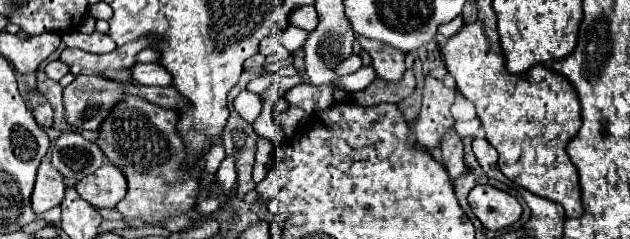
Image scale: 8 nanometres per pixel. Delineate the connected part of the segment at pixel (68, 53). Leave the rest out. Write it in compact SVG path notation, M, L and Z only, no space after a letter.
M140 38L138 42L130 42L108 54L92 54L80 48L64 48L60 60L70 66L72 74L94 74L108 80L130 82L130 68L136 62L134 58L142 48L148 48L148 44L148 40Z

